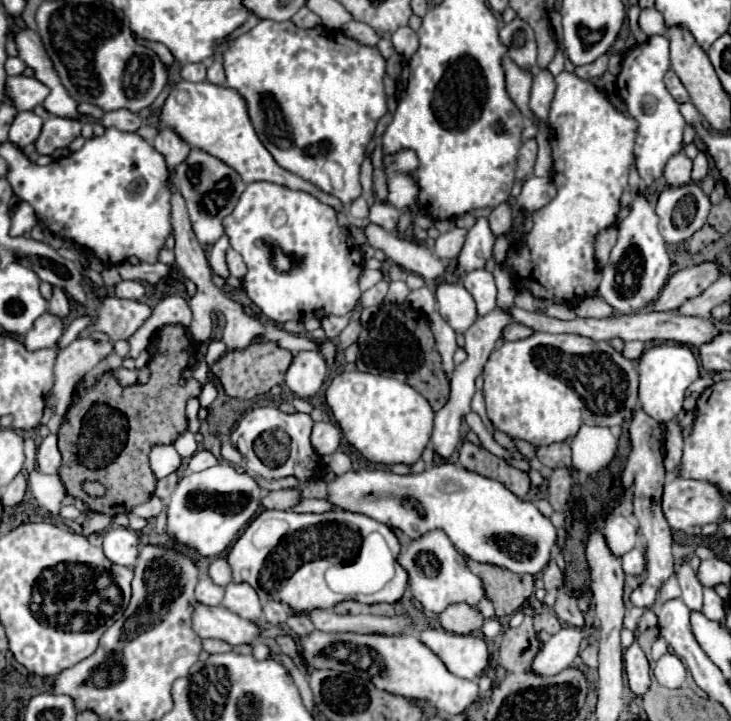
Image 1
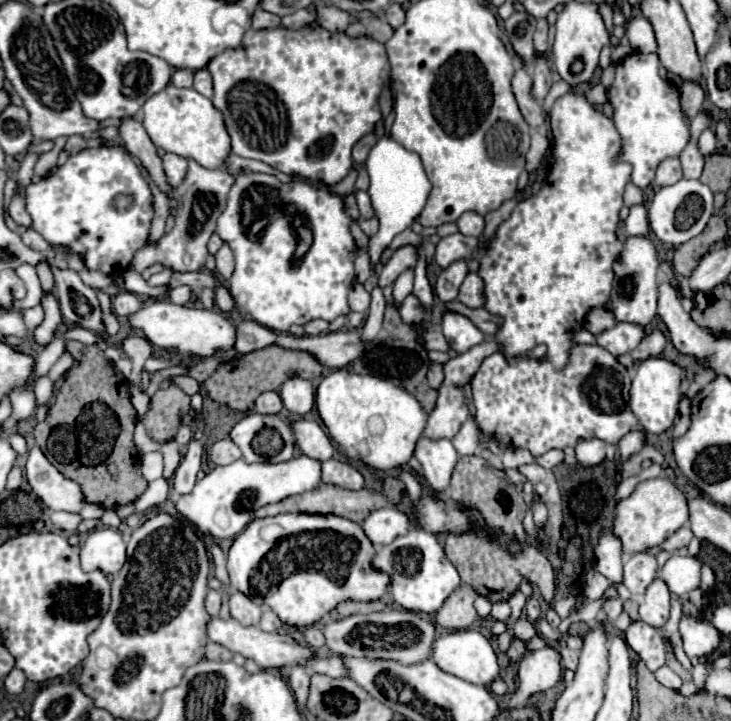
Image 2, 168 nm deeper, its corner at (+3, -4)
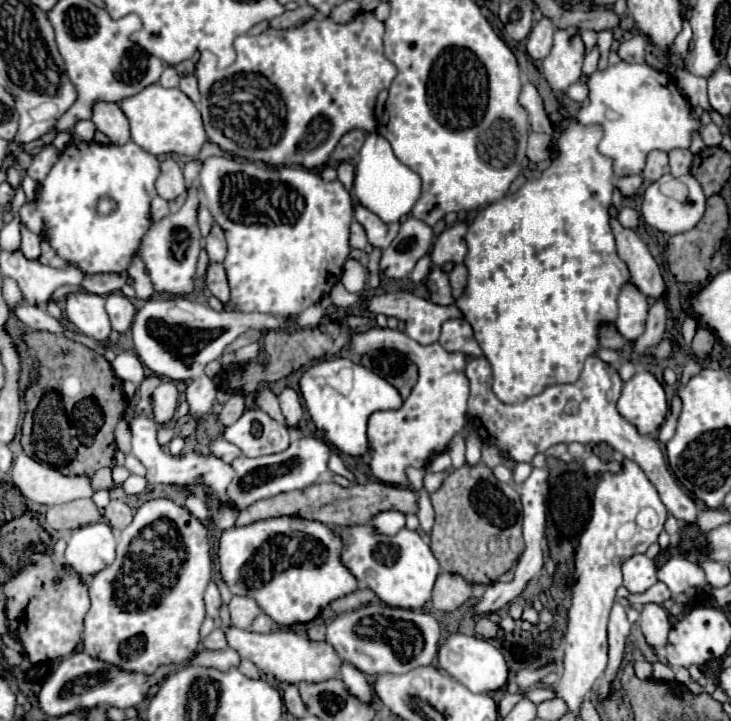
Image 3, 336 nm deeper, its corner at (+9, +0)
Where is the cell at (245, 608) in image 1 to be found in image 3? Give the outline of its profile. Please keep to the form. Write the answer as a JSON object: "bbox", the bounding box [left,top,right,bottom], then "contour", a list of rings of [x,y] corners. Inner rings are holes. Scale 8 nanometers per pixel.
{"bbox":[228,595,260,629],"contour":[[[232,595],[228,607],[230,607],[232,625],[236,625],[240,629],[248,629],[252,625],[254,617],[258,617],[258,613],[260,613],[260,607],[254,599],[240,597],[240,595]]]}

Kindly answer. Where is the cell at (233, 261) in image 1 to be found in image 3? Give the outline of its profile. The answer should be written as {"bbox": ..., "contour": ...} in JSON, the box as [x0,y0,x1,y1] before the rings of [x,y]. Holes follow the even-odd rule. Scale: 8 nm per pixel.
{"bbox":[206,225,226,263],"contour":[[[214,225],[210,235],[206,237],[206,251],[208,251],[210,263],[222,263],[226,257],[226,241],[224,241],[224,233],[218,225]]]}

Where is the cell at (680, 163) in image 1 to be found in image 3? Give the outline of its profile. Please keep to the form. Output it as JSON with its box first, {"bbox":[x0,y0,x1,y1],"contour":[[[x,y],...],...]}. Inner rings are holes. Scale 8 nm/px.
{"bbox":[642,151,670,181],"contour":[[[652,151],[646,159],[646,167],[642,171],[642,177],[648,181],[658,181],[662,175],[670,171],[668,167],[668,155],[664,151]]]}

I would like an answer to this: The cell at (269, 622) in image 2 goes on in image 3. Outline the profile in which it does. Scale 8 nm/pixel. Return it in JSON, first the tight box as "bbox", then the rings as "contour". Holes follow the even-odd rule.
{"bbox":[250,613,274,633],"contour":[[[260,613],[260,615],[254,619],[254,623],[250,625],[250,631],[268,633],[268,631],[272,631],[272,627],[274,627],[274,621],[272,621],[266,613]]]}

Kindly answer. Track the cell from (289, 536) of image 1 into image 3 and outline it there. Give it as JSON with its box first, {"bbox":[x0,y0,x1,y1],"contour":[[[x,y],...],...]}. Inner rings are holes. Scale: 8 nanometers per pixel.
{"bbox":[218,517,358,625],"contour":[[[272,517],[224,531],[218,545],[218,563],[220,573],[234,595],[252,597],[260,609],[280,625],[296,625],[312,621],[330,601],[358,589],[356,577],[342,563],[342,551],[344,539],[334,531],[332,525],[302,517]]]}

